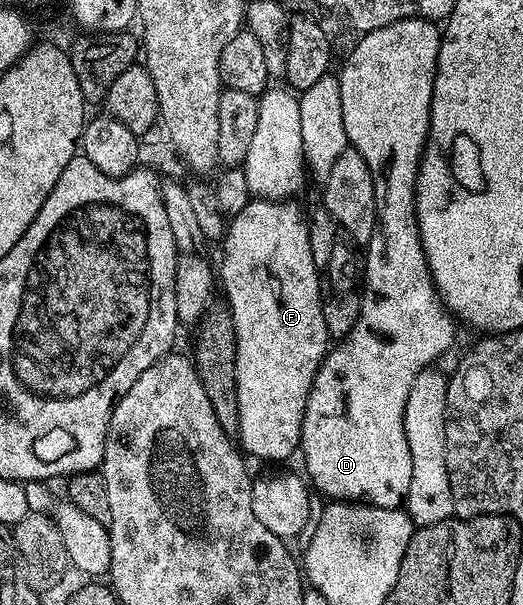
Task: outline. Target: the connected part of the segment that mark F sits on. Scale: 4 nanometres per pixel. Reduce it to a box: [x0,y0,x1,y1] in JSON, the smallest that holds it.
[220,198,331,460]

